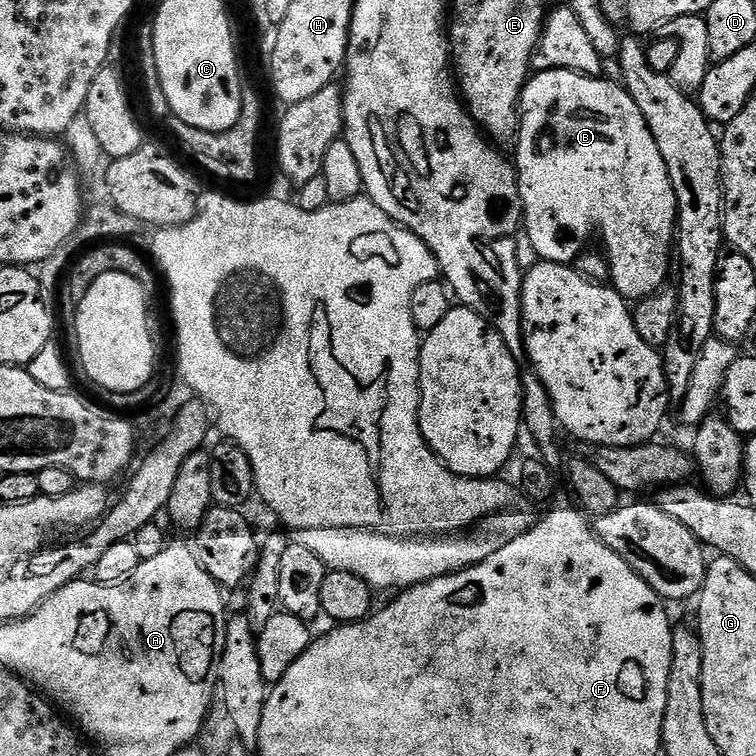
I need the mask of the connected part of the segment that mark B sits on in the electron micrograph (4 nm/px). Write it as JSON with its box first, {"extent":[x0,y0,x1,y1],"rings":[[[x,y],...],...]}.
{"extent":[514,70,676,302],"rings":[[[550,70],[549,72],[537,72],[529,79],[528,83],[524,85],[524,92],[520,96],[520,130],[518,139],[515,141],[514,149],[516,148],[516,160],[514,156],[514,167],[517,177],[520,181],[520,197],[522,198],[522,206],[524,207],[524,218],[522,221],[523,231],[530,238],[530,242],[534,245],[537,257],[540,260],[549,260],[555,264],[571,265],[573,262],[579,261],[582,253],[589,247],[588,244],[592,240],[592,235],[597,232],[598,235],[604,239],[604,248],[602,247],[603,255],[607,259],[608,271],[610,273],[611,287],[615,288],[625,300],[629,302],[639,302],[646,296],[659,291],[665,287],[664,284],[668,280],[668,267],[673,267],[674,264],[674,241],[676,238],[676,195],[674,194],[674,186],[670,182],[670,174],[666,170],[666,162],[662,162],[662,153],[658,150],[658,142],[654,142],[654,134],[650,134],[650,126],[646,126],[646,118],[642,118],[642,110],[638,110],[634,98],[630,98],[630,94],[619,83],[616,84],[612,80],[604,80],[600,76],[584,76],[580,72],[571,72],[570,70]]]}

